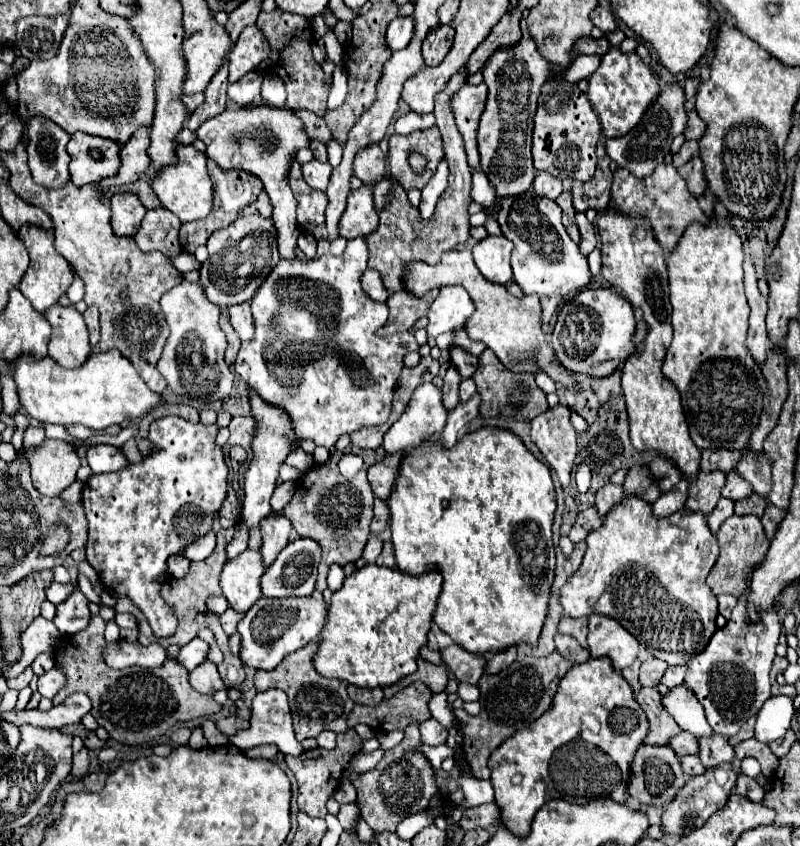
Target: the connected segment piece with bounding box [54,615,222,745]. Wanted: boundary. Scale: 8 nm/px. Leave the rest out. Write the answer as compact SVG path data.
M96 615L96 619L92 619L84 631L76 633L72 637L72 641L64 641L58 647L56 661L66 671L68 685L58 691L58 695L54 697L54 705L62 703L74 691L86 693L92 701L92 715L98 721L98 725L104 727L112 739L116 739L120 743L126 743L126 745L144 745L144 743L164 735L172 725L180 723L180 721L206 717L206 715L218 713L222 709L212 697L208 697L204 693L198 693L188 683L188 671L174 659L166 659L164 665L160 665L156 669L140 669L140 665L134 665L134 667L128 667L128 669L108 669L108 665L104 665L104 645L106 645L104 627L106 627L106 623L102 621L100 615Z

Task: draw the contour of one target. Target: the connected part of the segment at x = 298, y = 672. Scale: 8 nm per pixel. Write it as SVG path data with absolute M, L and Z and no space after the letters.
M312 641L304 645L304 649L298 649L296 653L290 653L284 657L284 661L272 669L272 671L256 671L254 675L254 685L258 691L266 691L270 687L282 687L290 699L290 711L292 711L292 721L294 721L294 733L298 741L304 741L308 737L318 737L322 731L334 731L342 733L348 729L348 715L354 707L352 699L346 693L344 681L320 677L312 665L312 657L318 649L318 643Z

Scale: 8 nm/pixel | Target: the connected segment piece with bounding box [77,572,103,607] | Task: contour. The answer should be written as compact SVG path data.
M78 572L77 583L79 589L84 593L84 595L90 600L90 602L96 603L100 607L103 606L100 596L98 596L91 588L90 581L87 577Z

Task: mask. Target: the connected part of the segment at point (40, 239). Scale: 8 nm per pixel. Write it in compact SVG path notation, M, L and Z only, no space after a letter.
M22 225L18 235L24 239L26 249L30 253L30 267L28 267L28 273L24 273L20 281L20 291L24 293L26 299L30 299L36 311L44 313L50 305L58 303L58 299L72 285L72 265L56 253L52 229L38 229L38 225Z

